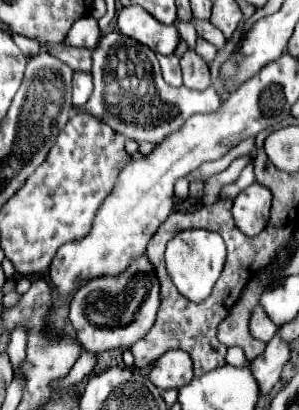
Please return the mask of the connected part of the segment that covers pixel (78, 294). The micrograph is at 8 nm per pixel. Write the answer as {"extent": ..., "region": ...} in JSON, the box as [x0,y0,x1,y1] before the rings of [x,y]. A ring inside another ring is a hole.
{"extent":[69,255,159,353],"region":[[[145,255],[137,257],[119,277],[99,277],[79,287],[71,299],[69,319],[77,331],[77,339],[91,353],[117,347],[131,347],[155,323],[159,309],[159,281]]]}

